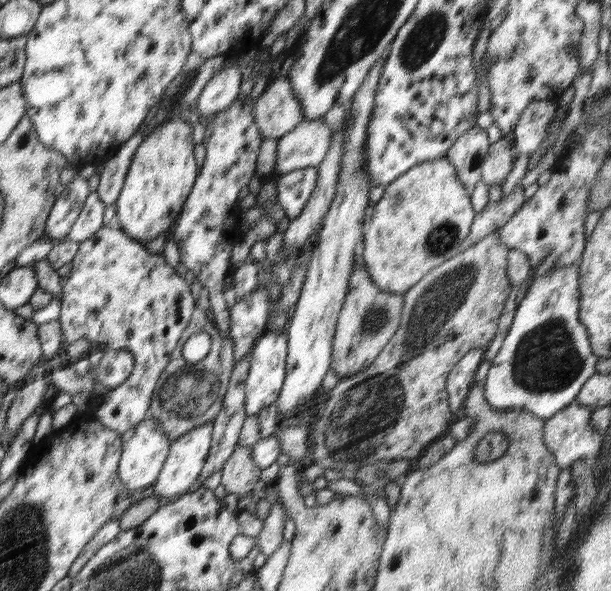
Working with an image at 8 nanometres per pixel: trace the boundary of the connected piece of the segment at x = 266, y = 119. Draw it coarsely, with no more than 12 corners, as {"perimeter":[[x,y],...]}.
{"perimeter":[[285,77],[256,100],[254,123],[263,138],[280,139],[304,120]]}

